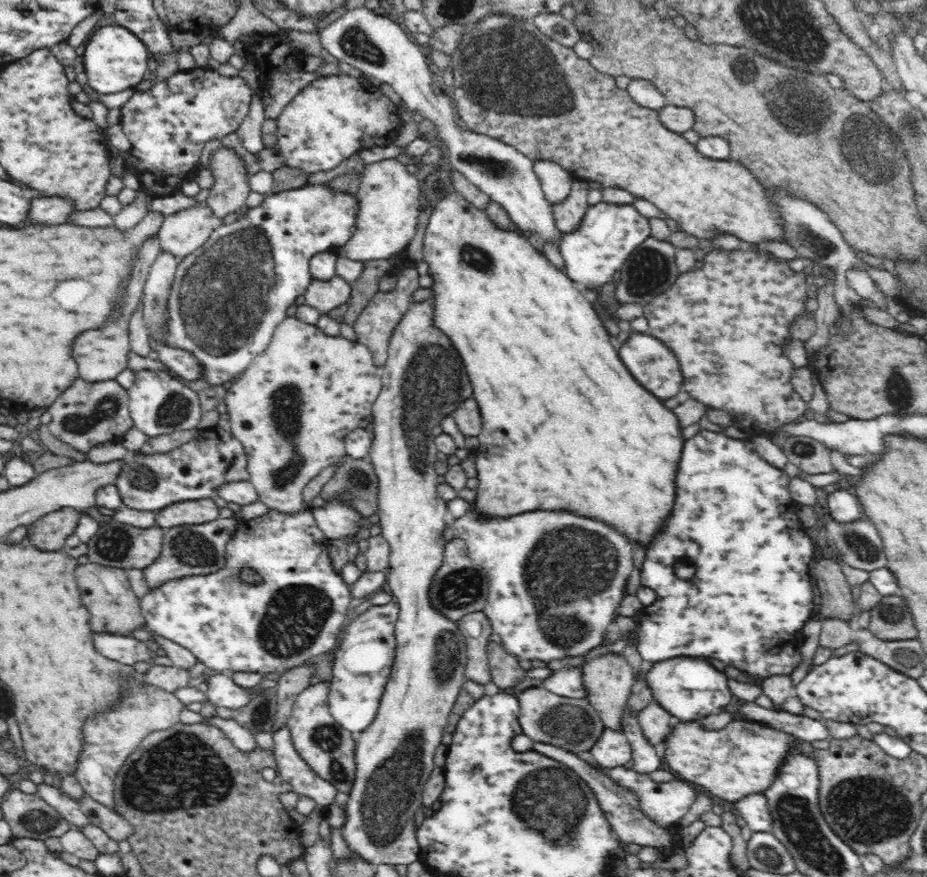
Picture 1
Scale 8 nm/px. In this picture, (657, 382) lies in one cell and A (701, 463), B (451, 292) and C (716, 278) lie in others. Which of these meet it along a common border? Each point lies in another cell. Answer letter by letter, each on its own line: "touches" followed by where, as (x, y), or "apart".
A: apart
B: touches (633, 376)
C: touches (673, 355)

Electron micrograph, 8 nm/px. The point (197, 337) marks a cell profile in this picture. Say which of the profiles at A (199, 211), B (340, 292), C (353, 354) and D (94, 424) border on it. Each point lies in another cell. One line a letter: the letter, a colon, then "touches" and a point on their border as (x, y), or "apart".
A: touches (204, 242)
B: touches (308, 286)
C: touches (265, 348)
D: apart

